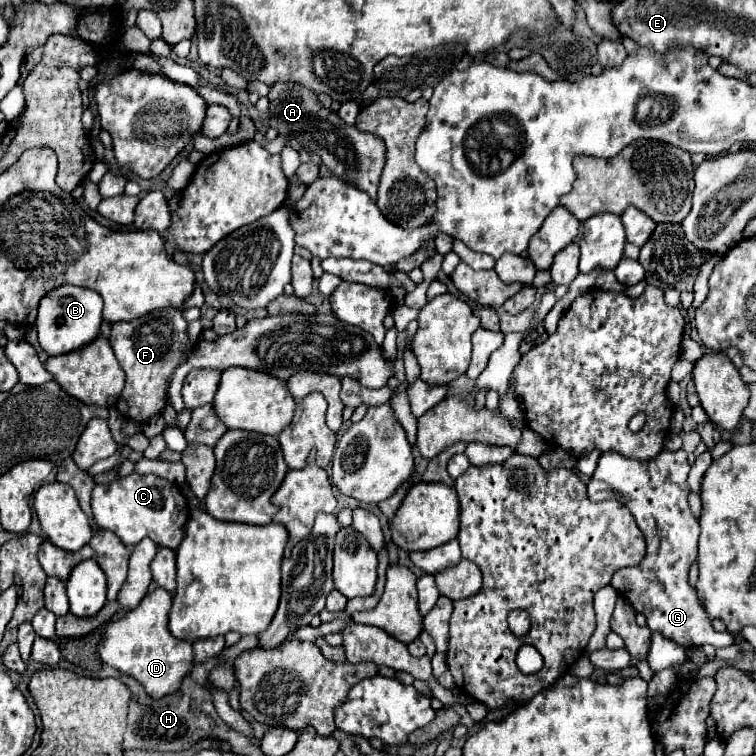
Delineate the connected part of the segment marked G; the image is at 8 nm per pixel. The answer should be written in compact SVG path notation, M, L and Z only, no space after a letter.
M683 449L661 451L649 461L629 459L621 453L605 451L587 489L591 501L615 499L627 503L627 509L633 513L647 541L645 559L635 567L619 569L611 579L611 587L625 597L637 613L647 617L647 627L651 631L661 633L685 649L704 644L719 649L733 645L735 639L728 632L713 631L711 623L707 623L707 613L701 609L695 589L691 589L687 583L689 569L697 559L699 537L699 521L693 517L687 505L689 469L691 465L687 463L687 453Z

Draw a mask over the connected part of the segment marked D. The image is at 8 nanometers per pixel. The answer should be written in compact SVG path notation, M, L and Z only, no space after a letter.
M157 587L147 593L143 601L129 611L119 621L113 621L105 629L105 641L99 649L103 663L115 667L117 671L135 677L151 697L163 697L179 689L181 679L189 673L193 665L191 643L175 639L167 629L167 611L171 609L171 593Z

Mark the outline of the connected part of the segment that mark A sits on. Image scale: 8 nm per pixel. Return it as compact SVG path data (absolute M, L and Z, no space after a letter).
M277 81L269 87L269 127L277 129L279 135L287 137L287 145L293 149L305 149L319 155L323 165L341 181L351 183L359 191L365 191L371 201L377 195L379 175L383 171L385 143L371 133L361 133L359 129L343 123L337 113L323 107L317 99L317 93L295 83L295 81Z

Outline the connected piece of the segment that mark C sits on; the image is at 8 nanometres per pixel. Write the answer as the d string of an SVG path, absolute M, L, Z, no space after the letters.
M131 473L127 477L117 477L109 483L95 485L91 493L91 511L99 529L115 533L125 545L137 545L143 537L153 539L159 547L177 549L185 531L185 521L189 517L187 499L183 497L179 485L157 477Z

